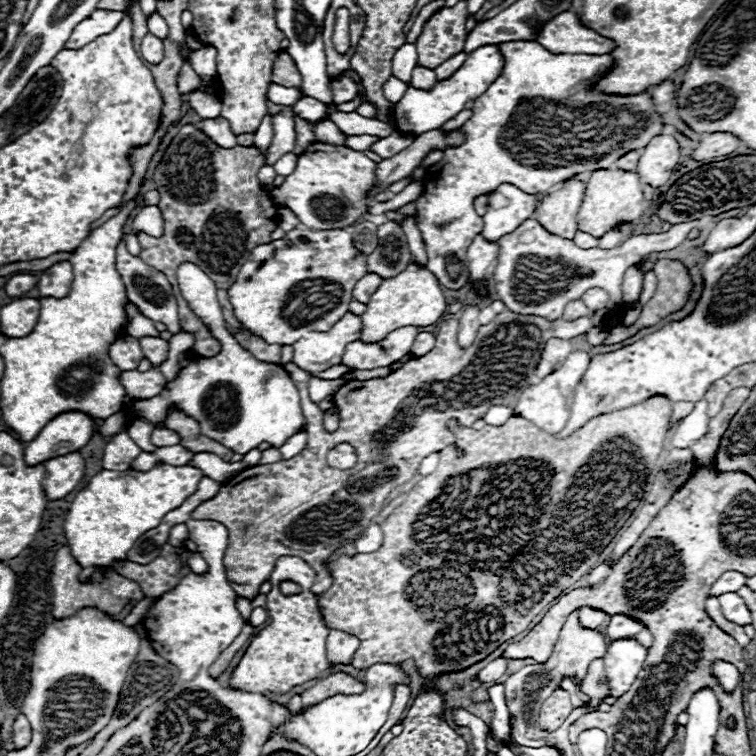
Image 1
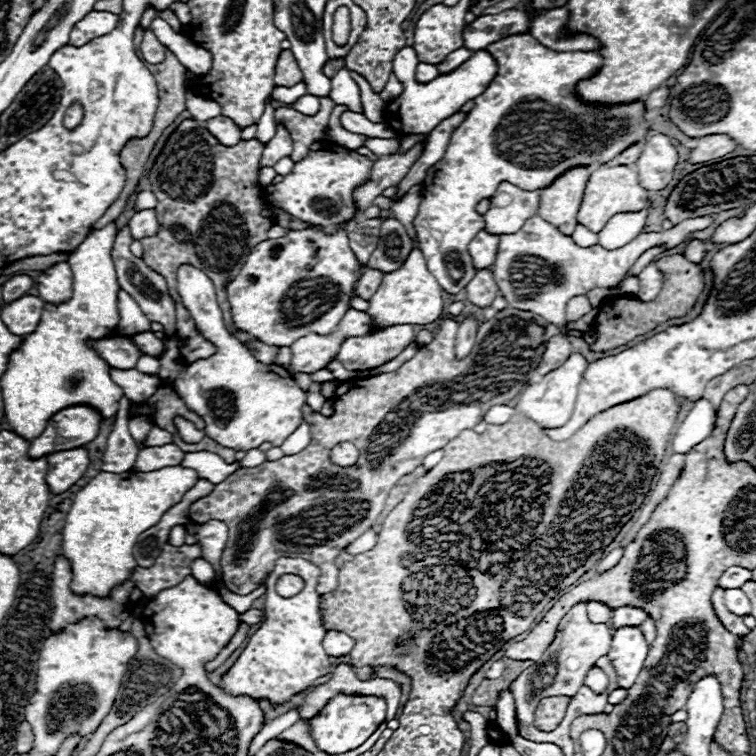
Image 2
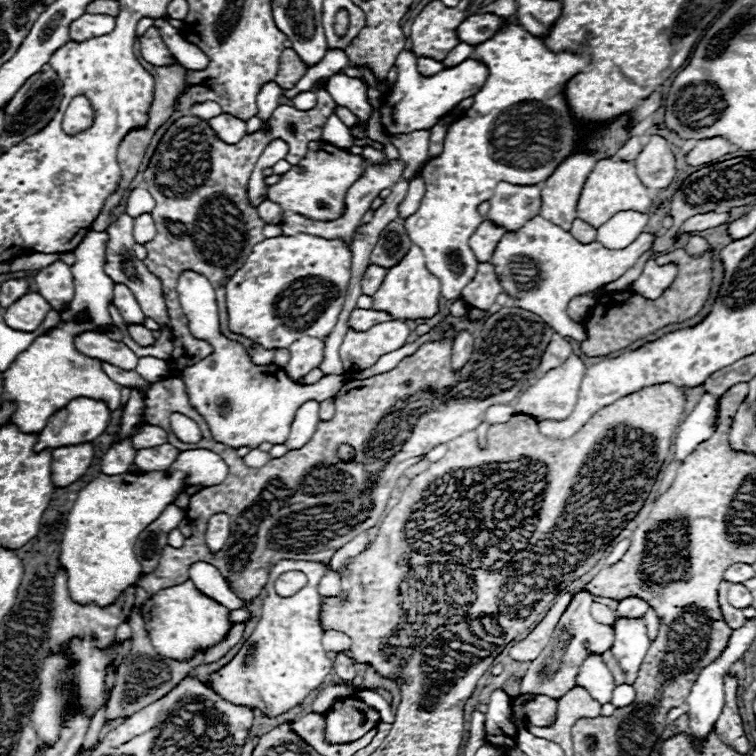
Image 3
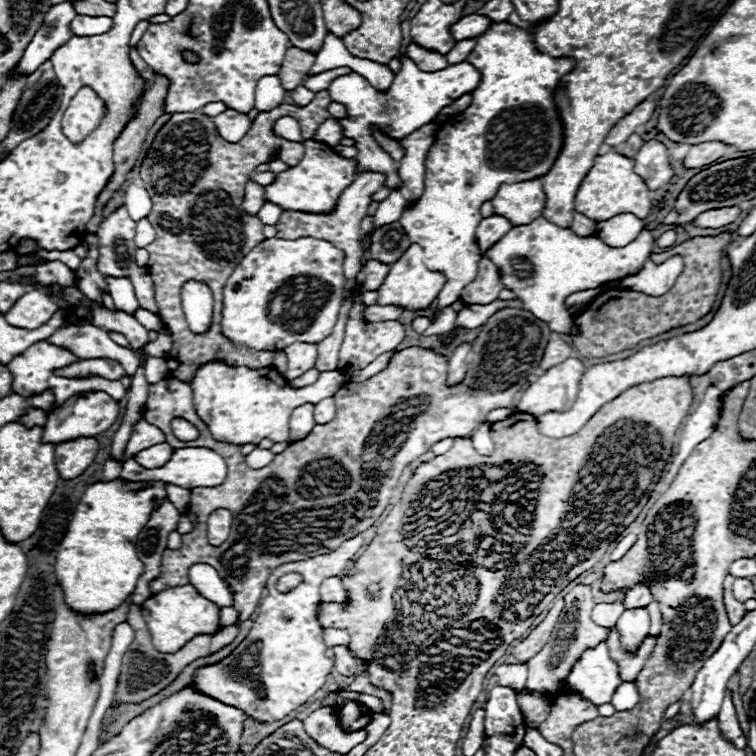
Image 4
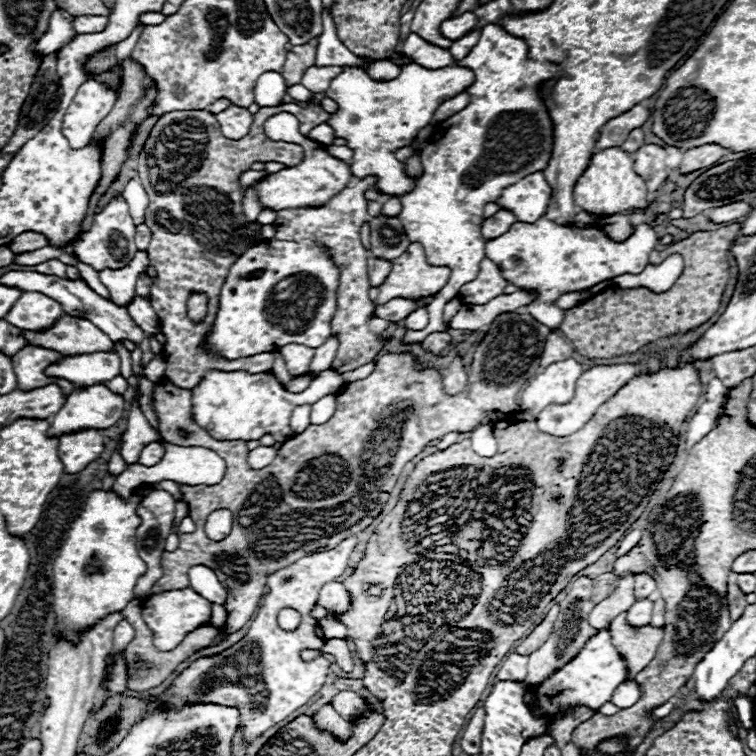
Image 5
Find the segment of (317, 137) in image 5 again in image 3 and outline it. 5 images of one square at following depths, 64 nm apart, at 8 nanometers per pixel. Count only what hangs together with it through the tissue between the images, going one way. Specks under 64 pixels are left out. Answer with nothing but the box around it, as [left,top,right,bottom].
[320,113,354,148]

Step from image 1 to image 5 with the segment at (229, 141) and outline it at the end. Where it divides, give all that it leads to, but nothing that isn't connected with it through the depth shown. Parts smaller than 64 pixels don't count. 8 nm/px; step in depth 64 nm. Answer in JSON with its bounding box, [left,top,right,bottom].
[216,104,254,140]

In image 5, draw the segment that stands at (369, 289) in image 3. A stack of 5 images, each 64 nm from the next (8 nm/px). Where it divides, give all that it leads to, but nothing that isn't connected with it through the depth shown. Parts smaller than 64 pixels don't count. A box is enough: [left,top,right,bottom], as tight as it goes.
[368,258,392,286]

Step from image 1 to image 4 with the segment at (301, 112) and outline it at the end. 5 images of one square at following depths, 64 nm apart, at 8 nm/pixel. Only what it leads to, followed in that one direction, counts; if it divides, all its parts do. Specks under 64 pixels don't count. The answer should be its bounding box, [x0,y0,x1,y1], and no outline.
[292,84,314,106]

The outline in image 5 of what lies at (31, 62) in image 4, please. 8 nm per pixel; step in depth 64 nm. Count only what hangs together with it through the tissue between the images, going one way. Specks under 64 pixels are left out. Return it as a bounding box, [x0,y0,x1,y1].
[36,8,76,56]

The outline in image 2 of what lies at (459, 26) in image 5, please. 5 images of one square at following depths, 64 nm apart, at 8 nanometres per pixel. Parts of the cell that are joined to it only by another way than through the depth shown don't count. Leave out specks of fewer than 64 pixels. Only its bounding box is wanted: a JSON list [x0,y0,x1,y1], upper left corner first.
[462,10,528,50]

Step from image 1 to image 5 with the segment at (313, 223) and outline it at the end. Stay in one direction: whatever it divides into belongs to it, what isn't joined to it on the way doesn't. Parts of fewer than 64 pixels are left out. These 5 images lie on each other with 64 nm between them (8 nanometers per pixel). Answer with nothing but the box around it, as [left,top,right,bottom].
[252,142,352,210]

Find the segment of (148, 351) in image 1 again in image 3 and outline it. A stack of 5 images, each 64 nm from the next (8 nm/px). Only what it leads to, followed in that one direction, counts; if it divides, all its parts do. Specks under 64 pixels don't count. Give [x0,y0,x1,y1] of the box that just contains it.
[128,324,156,346]

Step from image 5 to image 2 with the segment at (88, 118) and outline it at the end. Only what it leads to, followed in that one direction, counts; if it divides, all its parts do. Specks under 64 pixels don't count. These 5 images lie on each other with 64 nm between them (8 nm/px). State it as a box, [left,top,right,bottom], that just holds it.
[64,102,84,128]

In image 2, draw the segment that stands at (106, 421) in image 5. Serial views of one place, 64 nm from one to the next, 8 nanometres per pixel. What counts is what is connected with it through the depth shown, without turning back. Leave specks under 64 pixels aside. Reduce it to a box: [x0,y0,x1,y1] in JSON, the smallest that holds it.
[30,404,102,458]

